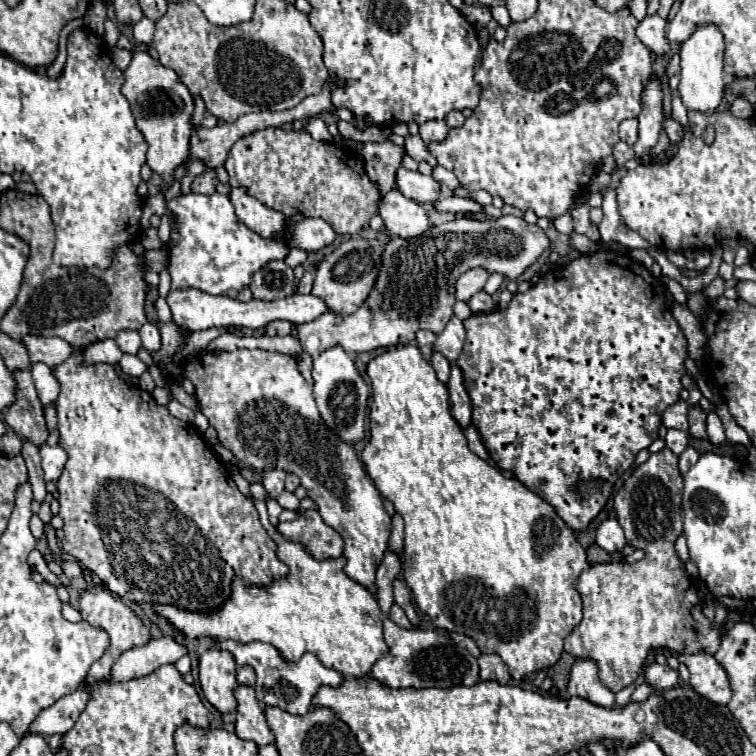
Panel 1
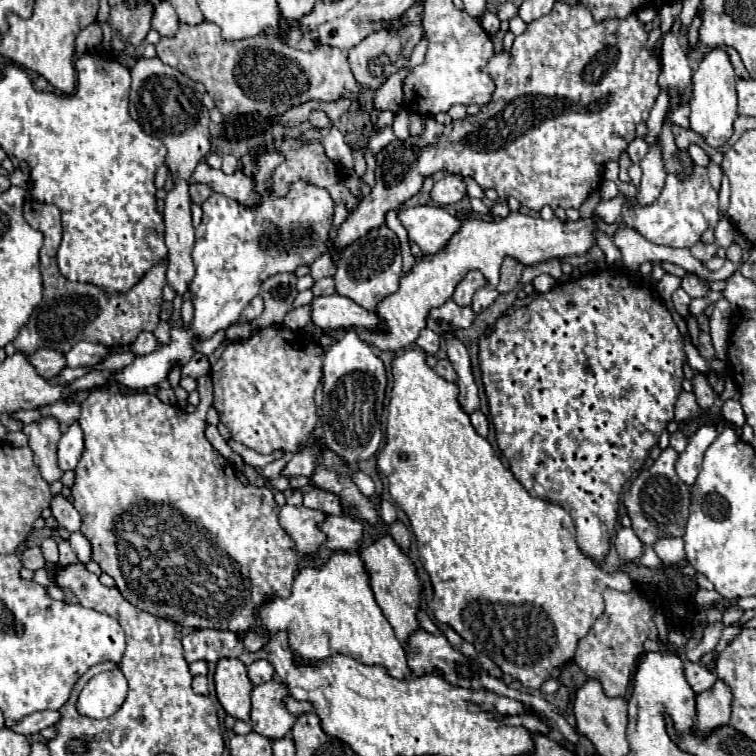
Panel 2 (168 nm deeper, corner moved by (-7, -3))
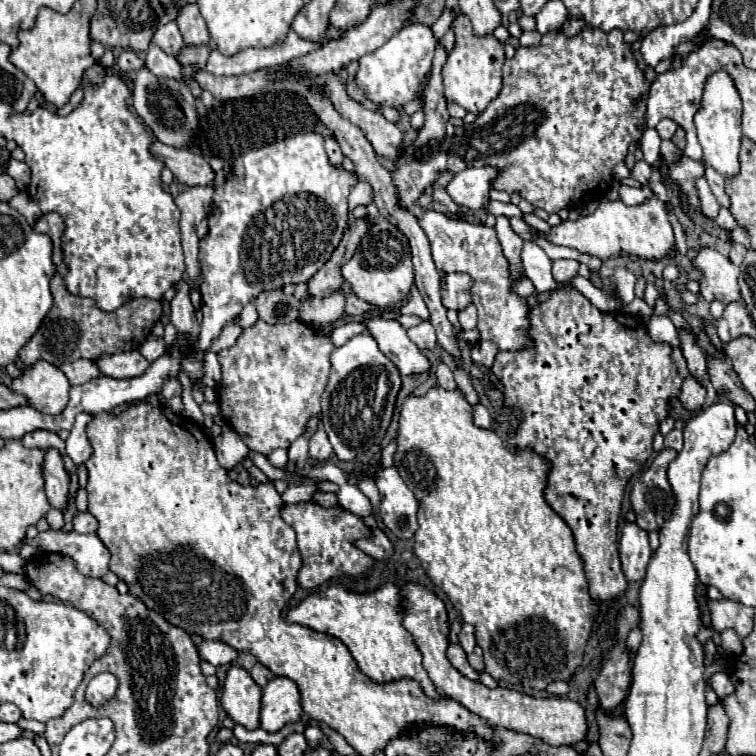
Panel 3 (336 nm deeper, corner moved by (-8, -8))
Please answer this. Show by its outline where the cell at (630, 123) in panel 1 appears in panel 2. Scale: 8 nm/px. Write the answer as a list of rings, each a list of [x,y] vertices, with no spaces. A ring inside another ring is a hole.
[[[641,137],[633,139],[631,145],[629,145],[629,149],[627,149],[627,153],[631,157],[631,163],[641,163],[641,159],[647,155],[647,151],[649,151],[649,147],[647,147],[645,139],[641,139]]]

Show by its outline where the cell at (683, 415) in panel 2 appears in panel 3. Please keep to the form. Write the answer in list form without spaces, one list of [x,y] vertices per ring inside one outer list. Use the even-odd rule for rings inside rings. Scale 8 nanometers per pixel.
[[[688,376],[682,384],[682,392],[680,392],[680,402],[688,412],[698,412],[704,404],[706,398],[706,388],[702,388],[692,376]]]

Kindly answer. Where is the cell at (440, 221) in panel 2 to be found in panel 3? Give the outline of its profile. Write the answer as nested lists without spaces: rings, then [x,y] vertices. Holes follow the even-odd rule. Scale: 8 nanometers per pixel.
[[[426,210],[418,220],[420,228],[430,240],[436,268],[442,272],[468,272],[474,278],[472,304],[478,308],[480,338],[492,340],[500,350],[520,350],[526,346],[528,338],[524,332],[528,328],[528,304],[524,298],[510,292],[514,280],[508,278],[508,260],[502,254],[496,230],[484,224],[470,224],[460,218],[448,218],[432,210]]]

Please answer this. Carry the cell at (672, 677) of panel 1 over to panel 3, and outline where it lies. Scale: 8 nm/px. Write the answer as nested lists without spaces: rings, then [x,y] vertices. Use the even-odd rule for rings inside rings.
[[[726,672],[712,674],[712,676],[708,678],[708,684],[710,684],[710,686],[712,686],[712,690],[718,694],[718,698],[720,698],[720,700],[734,692],[734,686],[732,686],[732,682],[730,682],[730,678],[728,678],[728,674],[726,674]]]

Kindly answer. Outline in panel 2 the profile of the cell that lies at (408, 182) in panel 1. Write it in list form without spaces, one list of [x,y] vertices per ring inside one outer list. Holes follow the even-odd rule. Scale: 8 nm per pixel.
[[[445,175],[441,181],[435,183],[431,191],[433,201],[439,205],[455,205],[463,197],[467,197],[467,185],[461,175]]]

